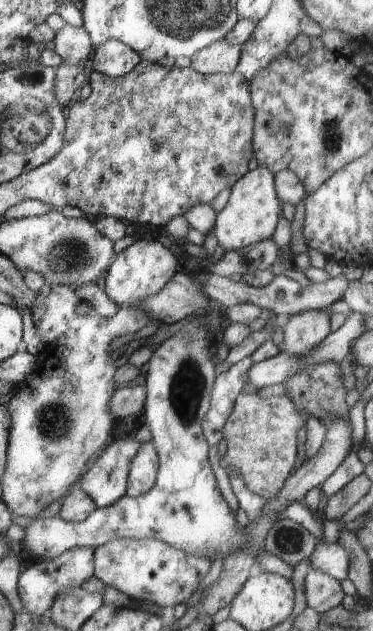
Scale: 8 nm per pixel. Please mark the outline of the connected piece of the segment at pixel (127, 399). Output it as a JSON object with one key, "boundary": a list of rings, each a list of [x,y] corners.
{"boundary":[[[136,381],[134,384],[123,385],[111,401],[111,411],[118,421],[125,422],[127,417],[138,415],[144,411],[148,398],[146,385]]]}

